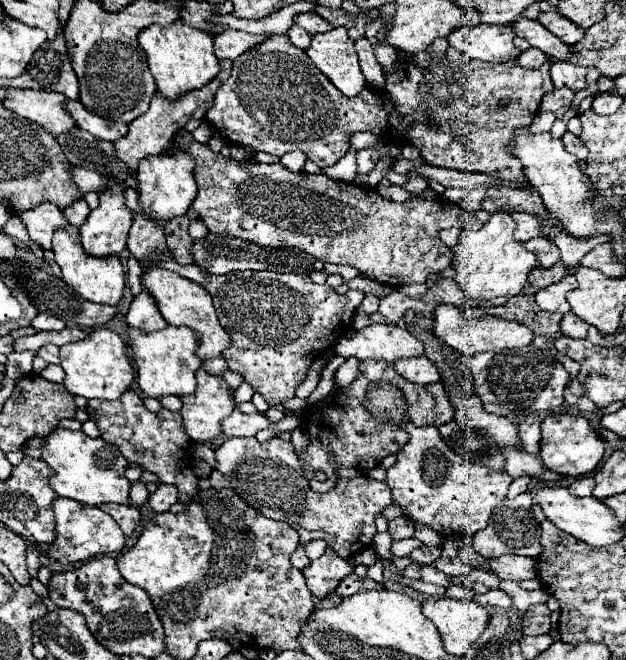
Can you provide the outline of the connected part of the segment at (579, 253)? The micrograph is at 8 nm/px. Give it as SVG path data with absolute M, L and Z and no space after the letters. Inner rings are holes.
M554 226L554 243L560 251L561 261L568 270L575 268L585 254L591 251L599 244L609 241L607 236L599 236L591 240L577 240L572 236L565 235L562 232L556 232L558 227Z

